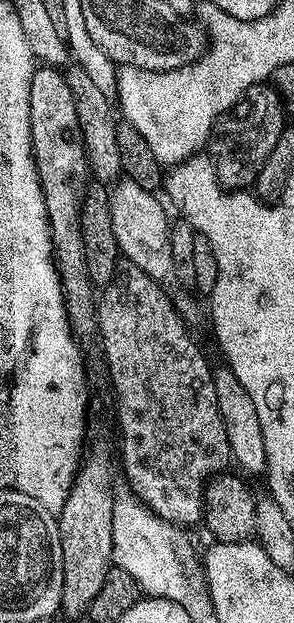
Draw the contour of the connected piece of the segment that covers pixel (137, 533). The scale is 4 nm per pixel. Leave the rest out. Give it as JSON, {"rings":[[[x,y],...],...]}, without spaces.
{"rings":[[[137,499],[115,500],[112,535],[117,568],[128,571],[139,590],[147,597],[164,597],[189,606],[190,573],[186,570],[186,537],[179,526],[160,519]]]}

